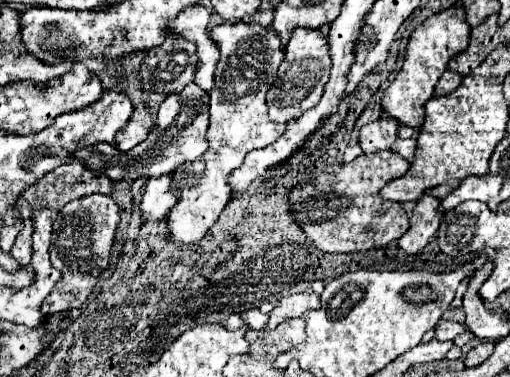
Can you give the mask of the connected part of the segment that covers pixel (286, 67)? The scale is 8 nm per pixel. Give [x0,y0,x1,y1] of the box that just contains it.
[266,28,330,122]

